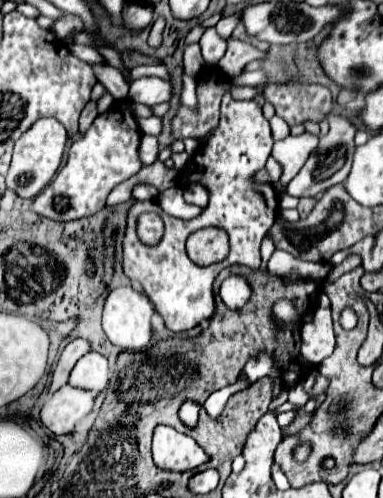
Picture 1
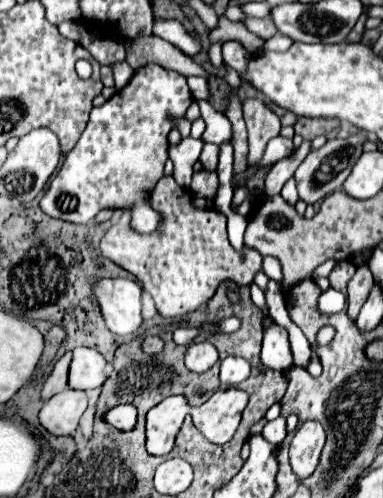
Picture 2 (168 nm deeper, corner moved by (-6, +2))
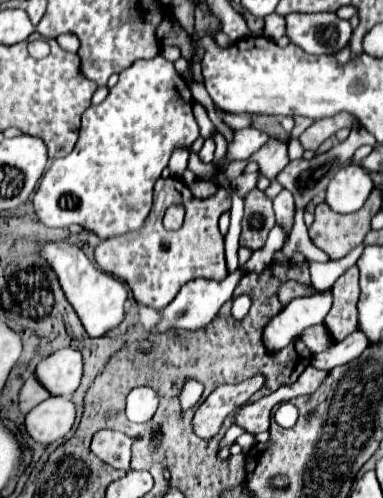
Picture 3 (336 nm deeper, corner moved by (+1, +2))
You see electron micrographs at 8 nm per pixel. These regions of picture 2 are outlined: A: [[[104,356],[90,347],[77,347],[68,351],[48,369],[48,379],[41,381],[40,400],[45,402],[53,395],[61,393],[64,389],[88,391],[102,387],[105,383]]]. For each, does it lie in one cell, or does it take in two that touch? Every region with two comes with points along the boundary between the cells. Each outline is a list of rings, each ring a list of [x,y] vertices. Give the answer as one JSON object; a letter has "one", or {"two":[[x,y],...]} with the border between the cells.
{"A":{"two":[[71,352],[67,368],[68,387]]}}

